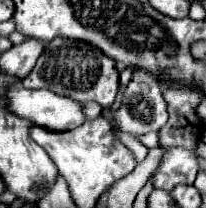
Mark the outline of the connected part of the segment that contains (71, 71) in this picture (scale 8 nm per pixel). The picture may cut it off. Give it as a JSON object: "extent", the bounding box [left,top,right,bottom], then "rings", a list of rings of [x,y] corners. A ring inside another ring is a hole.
{"extent":[23,39,119,107],"rings":[[[53,39],[53,43],[45,45],[45,51],[37,59],[37,65],[33,67],[33,71],[23,79],[23,85],[27,89],[47,89],[57,95],[67,95],[75,101],[85,99],[85,101],[97,101],[101,107],[111,107],[119,91],[119,71],[115,69],[113,59],[109,59],[107,55],[101,55],[101,51],[97,51],[97,47],[89,47],[89,43],[77,43],[73,39]]]}

